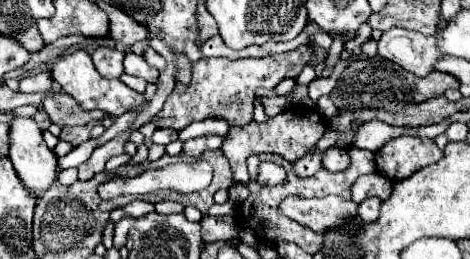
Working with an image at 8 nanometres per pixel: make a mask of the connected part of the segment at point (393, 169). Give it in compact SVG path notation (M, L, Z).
M396 137L376 153L378 173L392 181L402 181L426 165L442 159L442 151L430 139Z

